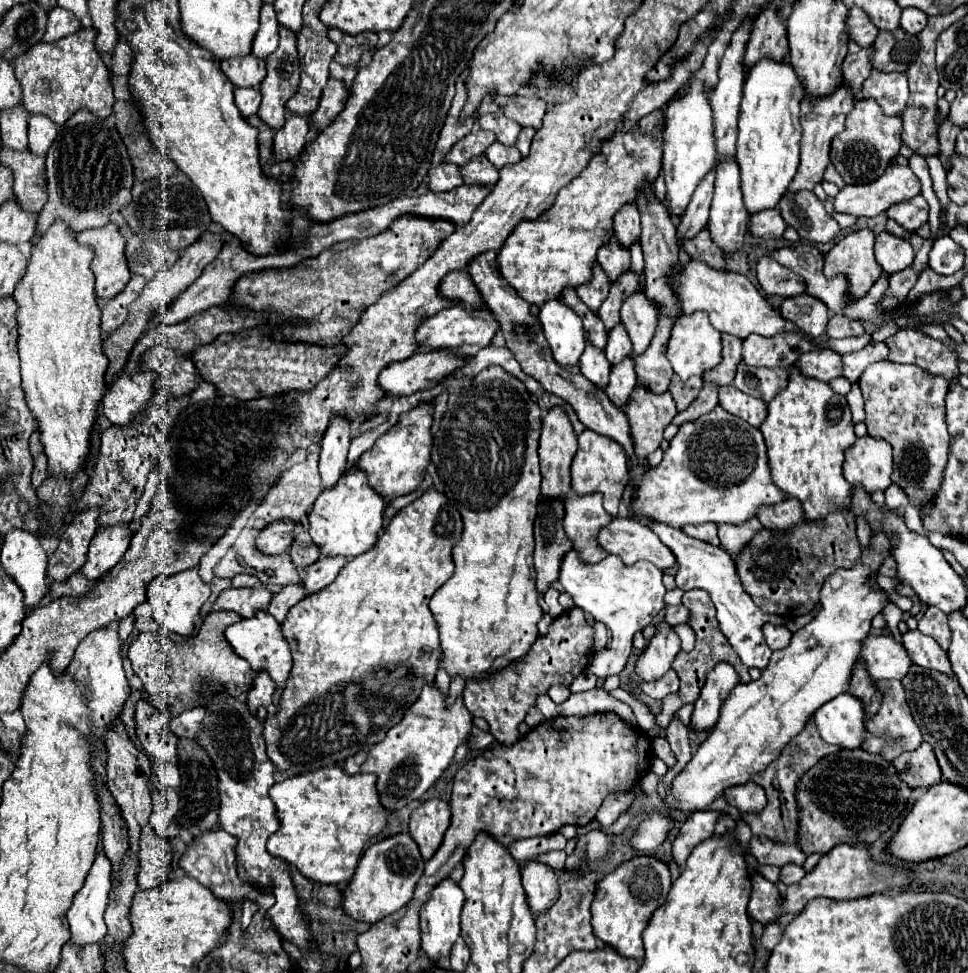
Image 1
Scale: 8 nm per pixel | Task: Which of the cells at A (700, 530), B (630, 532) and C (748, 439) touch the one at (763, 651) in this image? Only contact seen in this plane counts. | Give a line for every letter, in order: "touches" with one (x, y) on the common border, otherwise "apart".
A: touches (699, 539)
B: touches (659, 539)
C: touches (659, 521)

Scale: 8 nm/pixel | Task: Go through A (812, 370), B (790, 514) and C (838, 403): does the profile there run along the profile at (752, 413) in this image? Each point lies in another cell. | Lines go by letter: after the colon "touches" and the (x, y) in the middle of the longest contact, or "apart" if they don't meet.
A: apart
B: apart
C: touches (765, 416)

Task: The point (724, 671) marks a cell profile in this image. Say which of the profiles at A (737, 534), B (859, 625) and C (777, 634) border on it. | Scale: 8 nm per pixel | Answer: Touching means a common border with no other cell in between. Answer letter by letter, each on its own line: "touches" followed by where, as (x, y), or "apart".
A: apart
B: touches (721, 708)
C: apart

